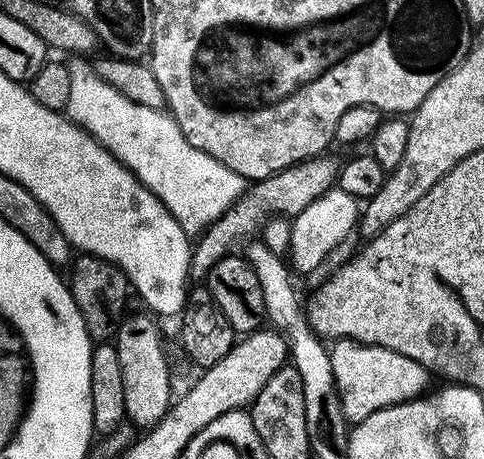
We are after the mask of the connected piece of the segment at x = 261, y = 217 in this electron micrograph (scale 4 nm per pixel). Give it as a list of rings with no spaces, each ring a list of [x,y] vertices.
[[[323,153],[314,159],[305,159],[302,163],[278,171],[272,177],[251,182],[243,190],[242,196],[219,219],[197,236],[198,243],[196,239],[190,253],[191,280],[205,280],[212,265],[216,265],[216,261],[220,261],[237,248],[234,246],[237,245],[238,239],[246,241],[257,236],[271,216],[293,217],[308,209],[312,201],[316,201],[337,184],[339,168],[339,160],[334,160],[330,153]]]

